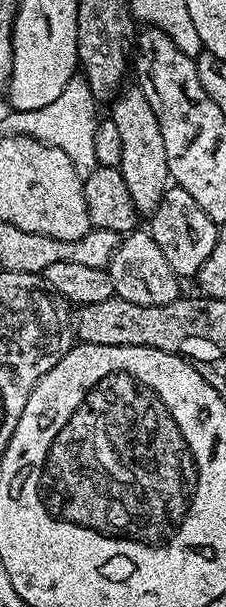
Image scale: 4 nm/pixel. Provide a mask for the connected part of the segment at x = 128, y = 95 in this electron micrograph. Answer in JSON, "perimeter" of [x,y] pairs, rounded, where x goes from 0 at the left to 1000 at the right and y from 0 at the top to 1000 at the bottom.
{"perimeter":[[[606,142],[566,145],[527,150],[504,160],[482,173],[491,178],[478,191],[531,213],[531,242],[549,245],[535,278],[549,300],[566,305],[584,323],[584,339],[602,339],[602,346],[655,359],[690,346],[690,339],[708,339],[717,318],[757,301],[752,282],[743,260],[726,254],[726,227],[708,221],[708,201],[673,175],[655,175],[655,161],[637,161],[624,145]]]}

